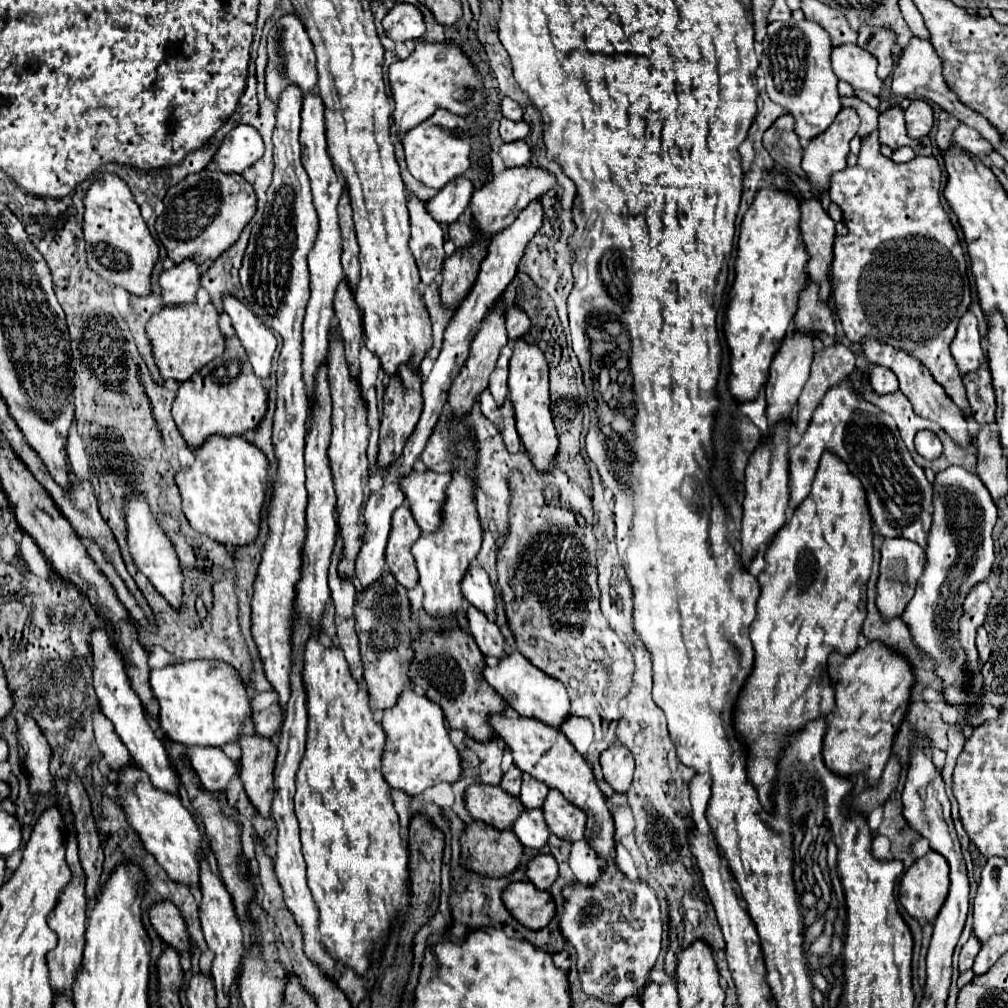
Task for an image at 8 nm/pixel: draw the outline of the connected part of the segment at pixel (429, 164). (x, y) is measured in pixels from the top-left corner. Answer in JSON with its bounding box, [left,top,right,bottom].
[402,110,470,190]

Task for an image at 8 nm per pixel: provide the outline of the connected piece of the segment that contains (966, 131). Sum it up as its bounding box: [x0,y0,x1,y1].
[954,124,994,158]

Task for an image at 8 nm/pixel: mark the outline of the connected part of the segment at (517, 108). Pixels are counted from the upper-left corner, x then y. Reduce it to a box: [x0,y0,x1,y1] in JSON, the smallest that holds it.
[502,98,522,120]

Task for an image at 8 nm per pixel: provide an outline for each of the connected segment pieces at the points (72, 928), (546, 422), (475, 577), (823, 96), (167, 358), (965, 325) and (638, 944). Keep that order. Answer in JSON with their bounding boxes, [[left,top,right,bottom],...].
[[46,838,86,994],[510,340,558,470],[462,562,496,622],[760,20,842,142],[146,304,226,382],[952,310,986,374],[560,868,662,1004]]

